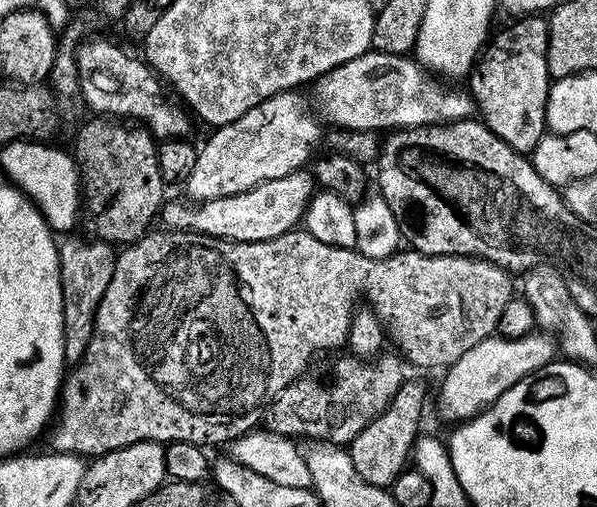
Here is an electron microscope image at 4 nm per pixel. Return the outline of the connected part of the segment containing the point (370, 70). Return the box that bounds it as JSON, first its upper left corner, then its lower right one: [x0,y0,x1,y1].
[311,50,475,132]

